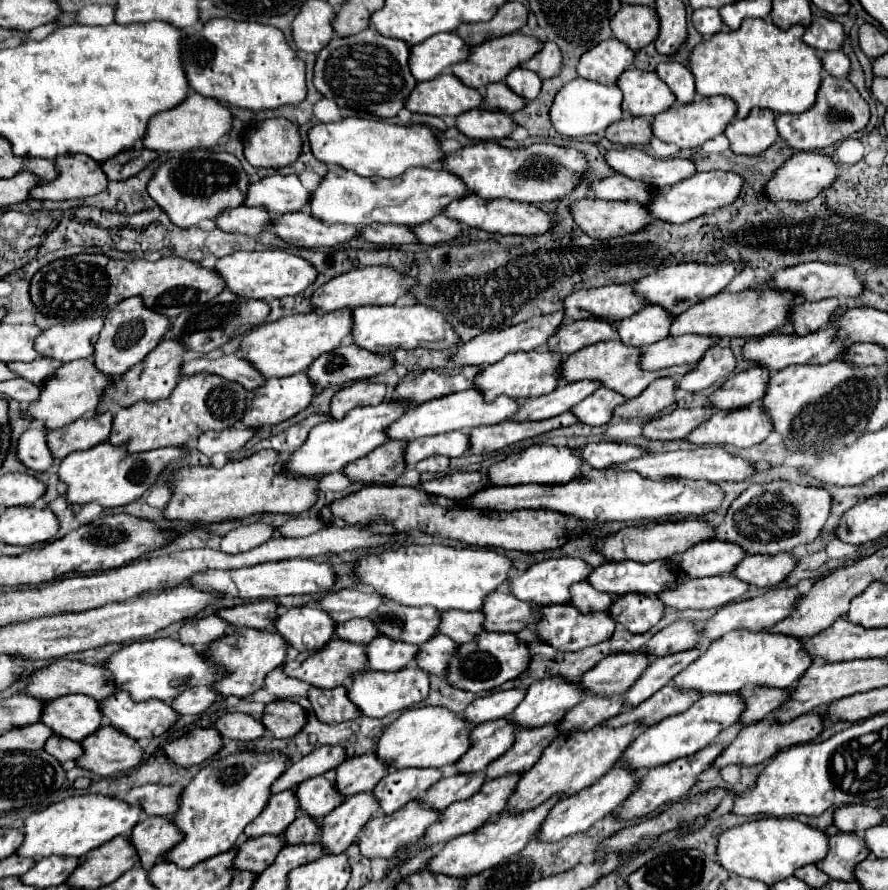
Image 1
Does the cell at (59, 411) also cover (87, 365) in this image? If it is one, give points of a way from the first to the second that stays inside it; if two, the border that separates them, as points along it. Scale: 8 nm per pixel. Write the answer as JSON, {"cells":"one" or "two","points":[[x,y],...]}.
{"cells":"one","points":[[61,413],[77,388]]}

